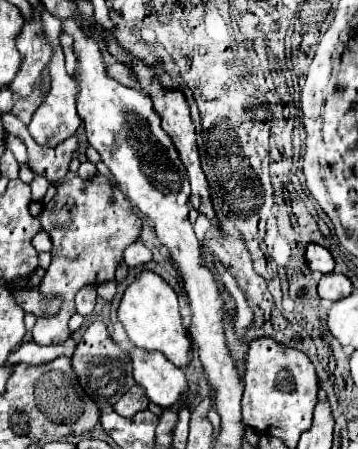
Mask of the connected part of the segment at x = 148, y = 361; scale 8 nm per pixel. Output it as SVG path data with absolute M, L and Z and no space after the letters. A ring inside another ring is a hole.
M131 348L129 356L131 356L131 362L133 362L135 382L145 388L145 394L151 402L159 404L161 408L175 408L175 406L181 404L181 400L187 400L189 382L187 382L183 370L177 368L173 362L169 362L169 358L165 358L165 354L147 352L147 350L141 350L141 348Z

